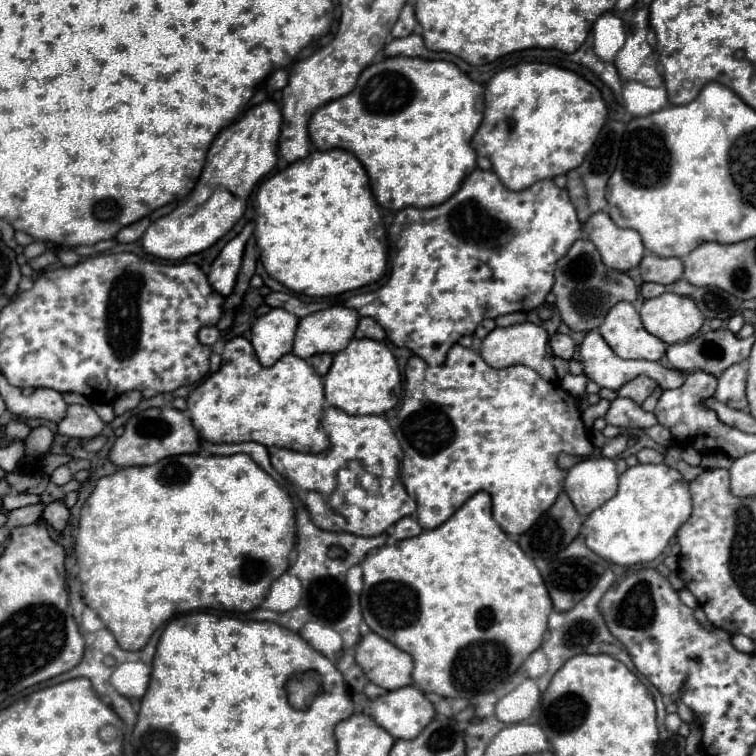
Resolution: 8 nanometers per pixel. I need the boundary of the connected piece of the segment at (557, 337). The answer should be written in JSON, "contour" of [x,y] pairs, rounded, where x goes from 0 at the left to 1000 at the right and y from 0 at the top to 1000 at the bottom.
{"contour":[[[734,440],[729,448],[726,448],[726,456],[729,456],[729,464],[734,472],[742,472],[742,475],[755,475],[761,470],[761,454],[753,443],[745,443],[745,440]]]}

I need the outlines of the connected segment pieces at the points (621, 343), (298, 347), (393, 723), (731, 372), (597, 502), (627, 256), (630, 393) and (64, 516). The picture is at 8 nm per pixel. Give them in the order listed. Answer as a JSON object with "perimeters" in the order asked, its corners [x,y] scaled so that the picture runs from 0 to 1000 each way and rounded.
{"perimeters":[[[[829,398],[811,403],[790,438],[821,475],[872,478],[882,464],[882,454],[853,438],[845,414]]],[[[435,406],[411,414],[396,425],[388,467],[409,475],[417,467],[448,467],[467,448],[475,427],[475,414],[462,406]]],[[[546,906],[501,919],[491,927],[488,943],[522,978],[549,978],[575,948],[570,927]]],[[[970,483],[970,485],[959,488],[951,496],[946,528],[970,538],[970,541],[988,541],[985,501],[988,501],[988,491],[983,483]]],[[[774,607],[750,623],[747,652],[758,663],[763,679],[776,684],[816,652],[816,634],[819,626],[811,607]]],[[[784,282],[771,303],[792,329],[795,343],[803,353],[832,358],[845,351],[853,327],[843,306],[816,300],[803,282]]],[[[848,496],[848,499],[840,499],[840,501],[835,501],[832,507],[827,507],[816,520],[819,520],[821,525],[837,528],[840,533],[851,533],[851,530],[866,517],[866,512],[869,512],[869,504]]],[[[73,663],[73,665],[65,665],[60,668],[57,679],[54,679],[54,687],[62,689],[73,702],[83,705],[89,689],[91,689],[91,673],[81,665],[81,663]]]]}

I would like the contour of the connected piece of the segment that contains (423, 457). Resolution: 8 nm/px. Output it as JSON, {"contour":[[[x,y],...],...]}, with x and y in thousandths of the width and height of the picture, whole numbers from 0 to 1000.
{"contour":[[[602,454],[594,467],[591,467],[591,475],[586,478],[586,483],[581,485],[581,491],[575,485],[567,485],[557,472],[546,470],[541,478],[538,478],[538,485],[536,485],[536,525],[533,525],[533,536],[525,546],[525,554],[522,554],[522,578],[528,581],[530,586],[530,594],[536,599],[536,607],[533,607],[533,620],[530,620],[530,634],[533,634],[533,642],[538,647],[538,652],[549,660],[552,667],[550,688],[560,701],[575,700],[581,697],[583,692],[589,692],[599,679],[602,673],[607,673],[623,655],[628,655],[631,649],[644,649],[652,660],[652,684],[655,689],[660,692],[660,697],[673,705],[673,708],[689,708],[694,705],[737,660],[739,649],[745,647],[745,631],[747,631],[747,623],[739,620],[737,615],[737,604],[739,599],[750,599],[750,602],[761,602],[761,604],[779,604],[782,597],[784,597],[784,589],[779,583],[779,575],[776,569],[771,565],[771,557],[769,557],[769,549],[758,533],[758,525],[750,522],[742,512],[737,512],[734,507],[726,507],[721,501],[716,501],[710,496],[710,491],[694,485],[694,483],[679,483],[679,485],[668,485],[668,488],[652,488],[647,485],[634,467],[628,467],[626,462],[618,462],[607,454]]]}

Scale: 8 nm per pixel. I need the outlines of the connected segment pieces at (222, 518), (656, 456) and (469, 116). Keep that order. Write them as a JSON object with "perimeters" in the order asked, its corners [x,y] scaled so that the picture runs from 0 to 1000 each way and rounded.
{"perimeters":[[[[313,599],[303,604],[292,602],[231,602],[213,607],[205,615],[194,618],[165,618],[152,623],[149,628],[134,631],[123,647],[123,652],[115,657],[115,663],[107,671],[107,687],[104,687],[104,700],[102,700],[102,713],[99,713],[99,731],[102,731],[102,751],[93,754],[89,763],[89,782],[104,782],[110,803],[104,808],[97,804],[97,816],[107,829],[110,808],[112,803],[128,808],[139,829],[152,840],[155,851],[160,858],[168,861],[184,861],[194,853],[197,843],[229,813],[258,808],[258,806],[284,806],[284,808],[335,808],[340,806],[348,795],[351,787],[356,784],[358,771],[372,763],[382,753],[382,731],[388,726],[390,713],[390,673],[385,665],[382,652],[361,634],[356,631],[329,602]]],[[[848,594],[843,604],[845,604],[845,612],[877,612],[877,602],[866,594]]],[[[512,75],[478,97],[472,115],[462,126],[419,144],[409,160],[409,179],[422,200],[448,194],[467,202],[480,216],[493,258],[504,274],[520,279],[536,274],[562,276],[594,263],[610,247],[610,239],[628,226],[631,202],[623,194],[623,181],[636,157],[639,115],[623,107],[602,83],[554,75]]]]}

